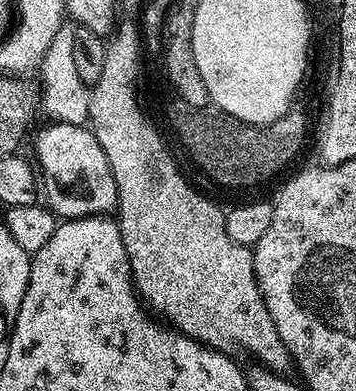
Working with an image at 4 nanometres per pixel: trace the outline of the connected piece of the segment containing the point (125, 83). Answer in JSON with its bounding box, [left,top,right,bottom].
[88,20,291,374]

